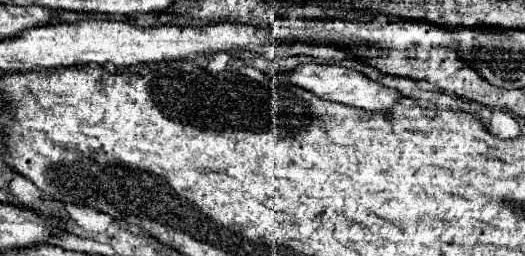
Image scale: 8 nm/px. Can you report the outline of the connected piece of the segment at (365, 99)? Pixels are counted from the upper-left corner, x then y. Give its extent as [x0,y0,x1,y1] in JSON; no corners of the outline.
[289,63,401,111]

